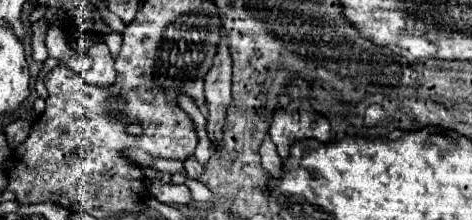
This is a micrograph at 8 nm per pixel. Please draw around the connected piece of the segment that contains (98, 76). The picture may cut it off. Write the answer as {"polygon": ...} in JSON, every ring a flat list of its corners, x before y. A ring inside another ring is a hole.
{"polygon":[[93,44,89,50,89,56,93,58,93,68,85,74,85,82,93,86,113,86,115,84,115,68,113,58,109,54,107,44]]}

